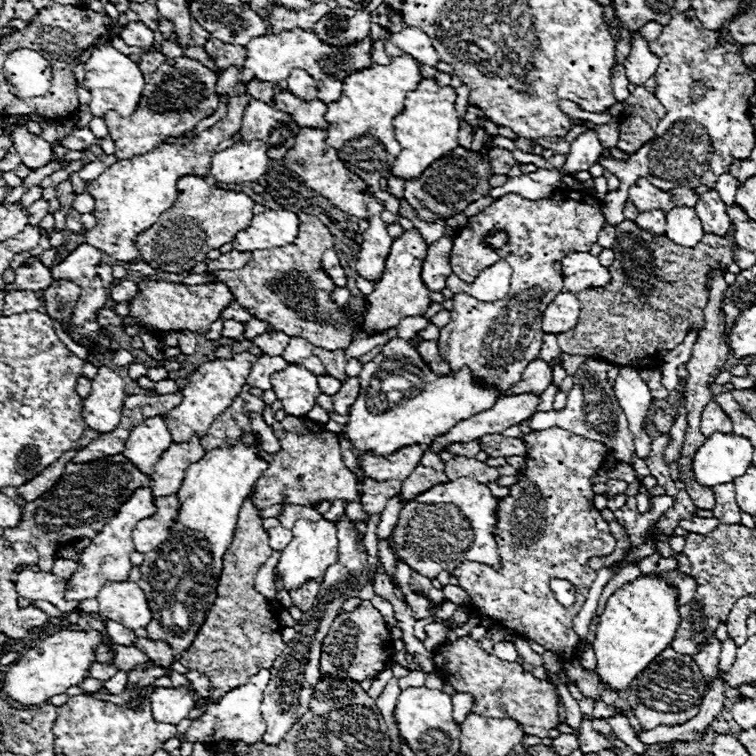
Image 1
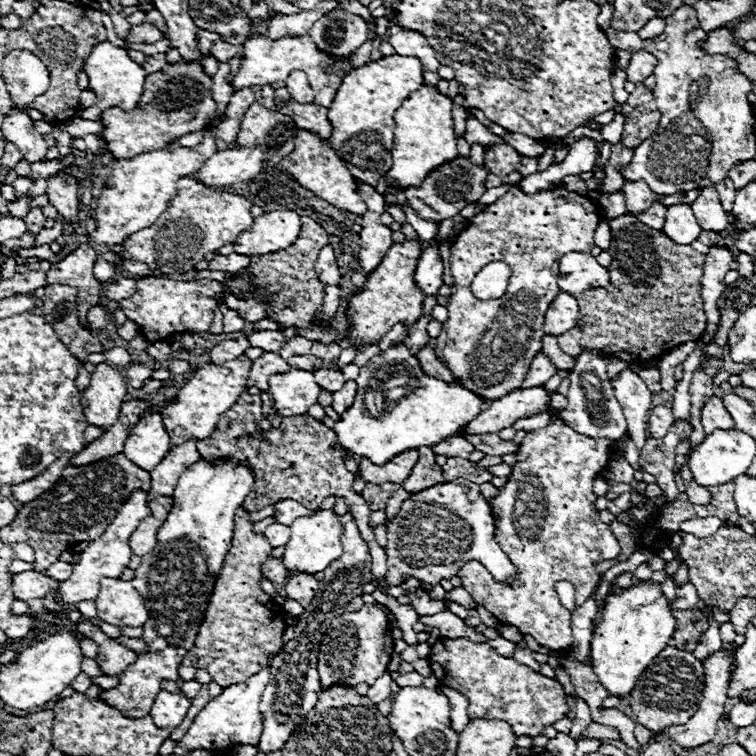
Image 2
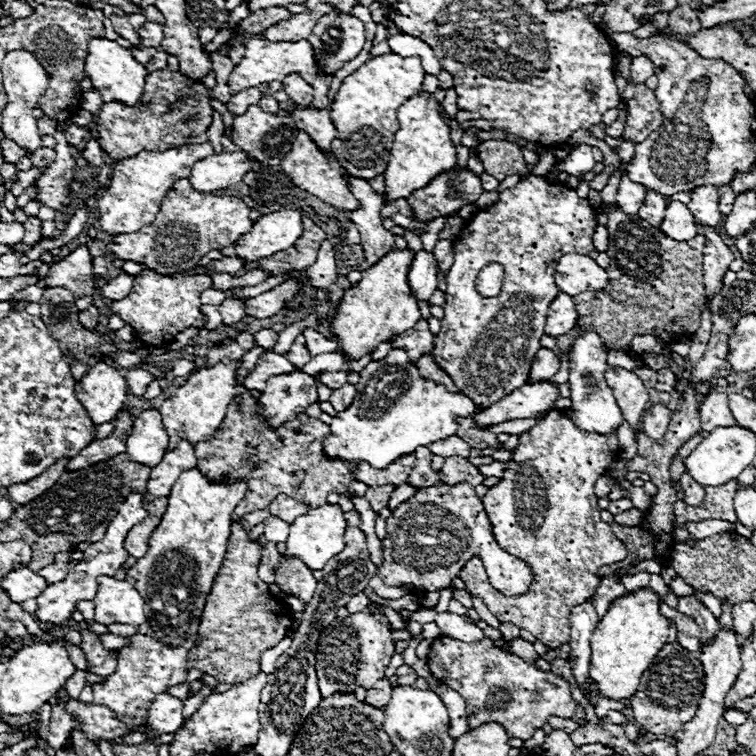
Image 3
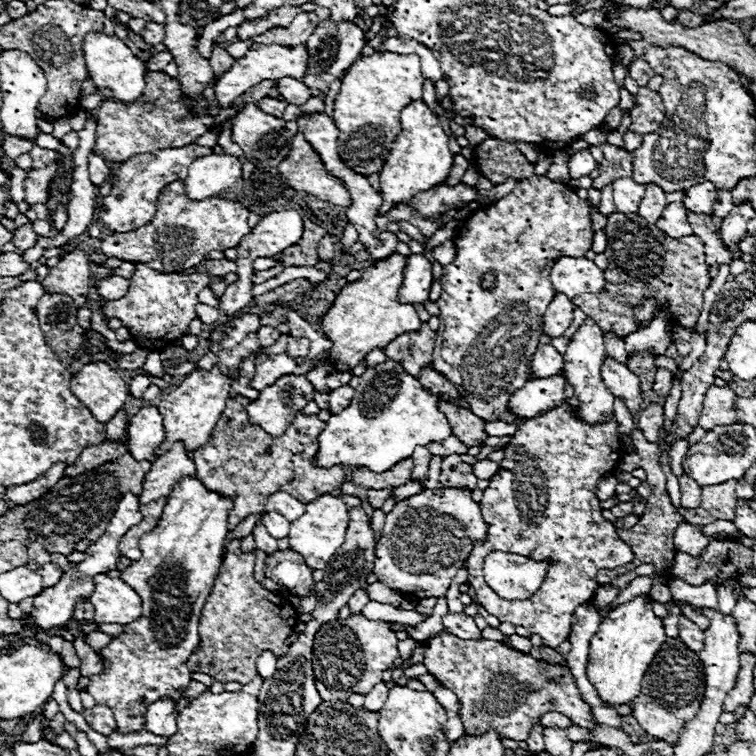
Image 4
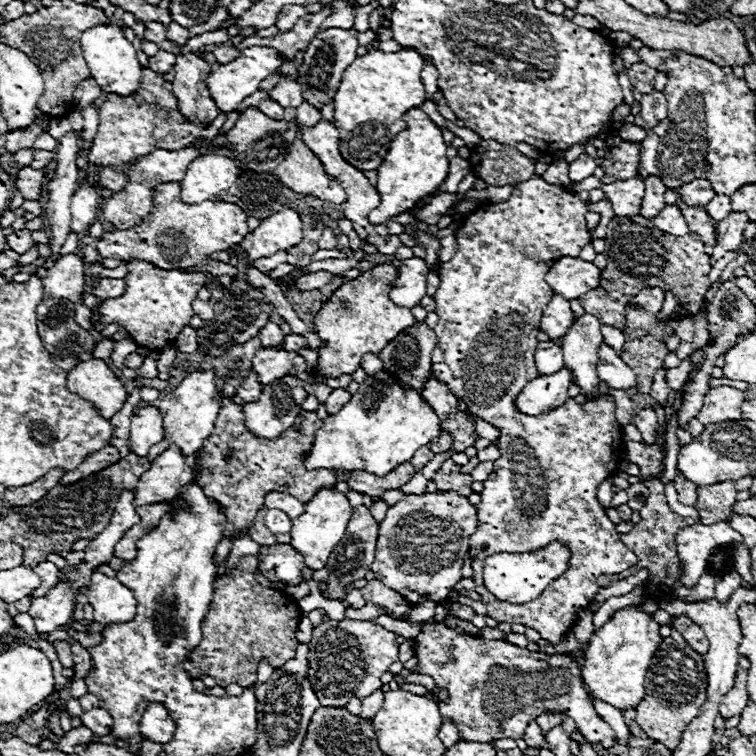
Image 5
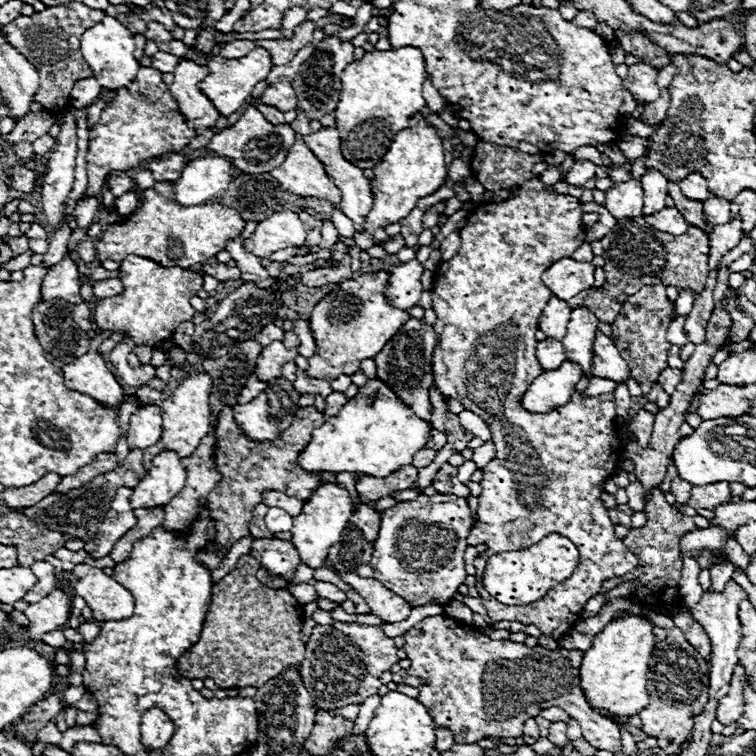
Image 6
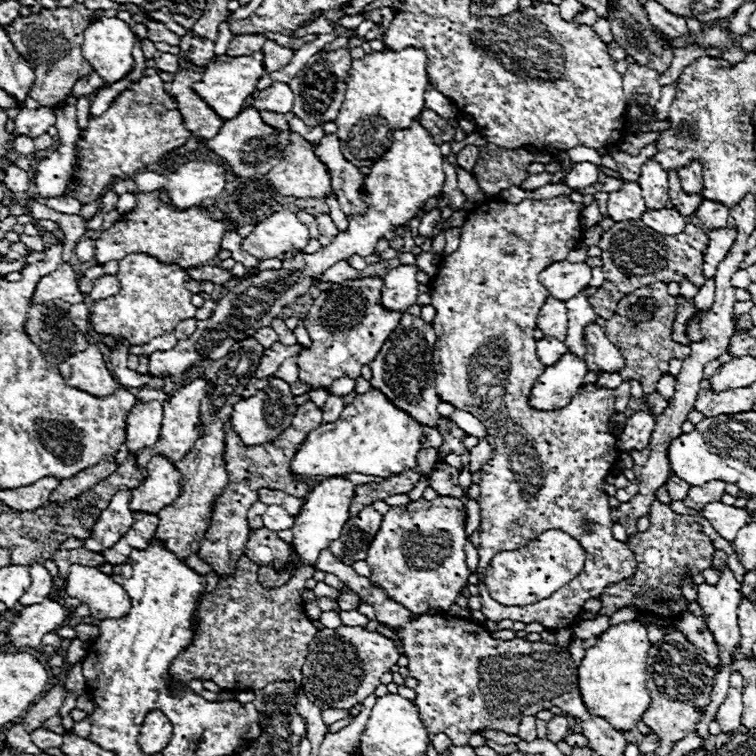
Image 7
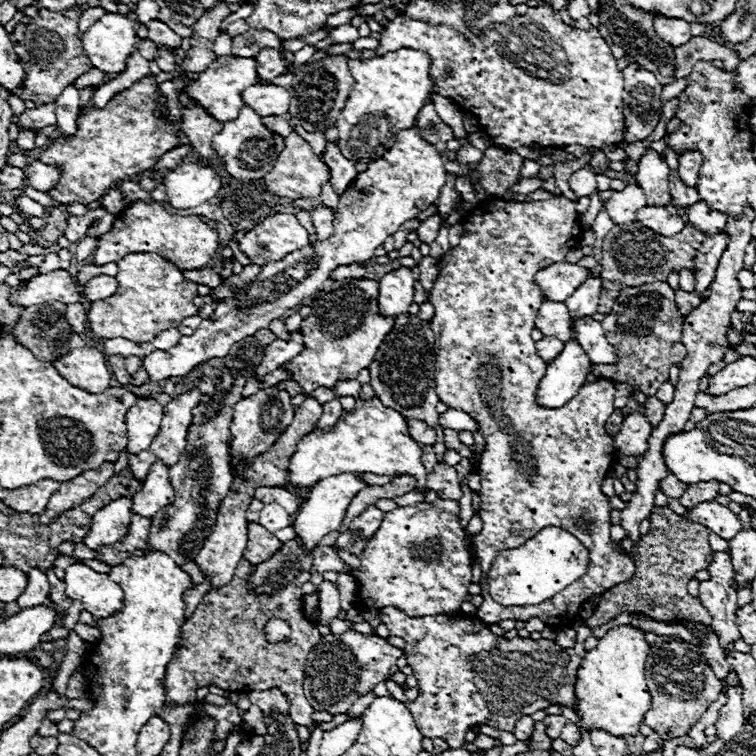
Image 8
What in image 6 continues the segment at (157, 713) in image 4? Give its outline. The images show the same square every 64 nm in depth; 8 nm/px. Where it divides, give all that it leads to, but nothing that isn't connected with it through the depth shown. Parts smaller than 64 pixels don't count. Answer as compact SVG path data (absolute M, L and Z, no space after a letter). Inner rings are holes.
M152 708L152 710L144 712L140 732L142 732L140 742L146 750L150 750L150 748L162 750L174 734L174 724L160 708Z

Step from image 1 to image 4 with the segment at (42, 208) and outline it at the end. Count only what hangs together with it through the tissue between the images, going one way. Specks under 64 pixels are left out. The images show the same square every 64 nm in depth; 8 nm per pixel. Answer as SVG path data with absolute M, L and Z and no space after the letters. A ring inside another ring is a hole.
M18 228L14 232L14 238L12 238L12 244L18 248L18 250L26 250L30 246L34 246L34 232L30 228Z

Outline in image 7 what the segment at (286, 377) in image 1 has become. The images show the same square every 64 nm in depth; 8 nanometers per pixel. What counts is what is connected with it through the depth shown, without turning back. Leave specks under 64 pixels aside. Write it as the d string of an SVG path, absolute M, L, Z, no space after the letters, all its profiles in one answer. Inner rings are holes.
M272 378L270 384L264 390L260 390L256 396L250 396L250 398L234 404L232 420L230 420L232 430L240 436L244 446L260 446L260 444L274 442L280 436L280 432L290 426L292 416L296 414L296 408L298 406L294 404L290 386L280 378Z

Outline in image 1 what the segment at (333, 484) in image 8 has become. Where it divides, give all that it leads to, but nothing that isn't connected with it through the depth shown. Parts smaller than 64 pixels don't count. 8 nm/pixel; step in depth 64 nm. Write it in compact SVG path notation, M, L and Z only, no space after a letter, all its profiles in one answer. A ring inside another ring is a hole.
M324 516L316 522L296 520L296 524L292 528L292 534L294 534L292 542L288 544L288 548L284 548L284 552L278 560L278 566L276 566L276 572L284 578L286 590L298 588L300 584L304 584L310 578L324 576L326 568L338 560L338 538L336 538L338 528L336 528L334 522L326 520Z

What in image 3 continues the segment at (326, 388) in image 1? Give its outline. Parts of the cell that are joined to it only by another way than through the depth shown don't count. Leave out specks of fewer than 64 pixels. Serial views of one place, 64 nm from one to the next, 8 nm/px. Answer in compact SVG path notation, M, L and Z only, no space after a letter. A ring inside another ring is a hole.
M321 371L318 373L318 377L322 384L326 384L328 388L336 390L336 388L342 388L346 384L346 376L348 376L346 371Z

